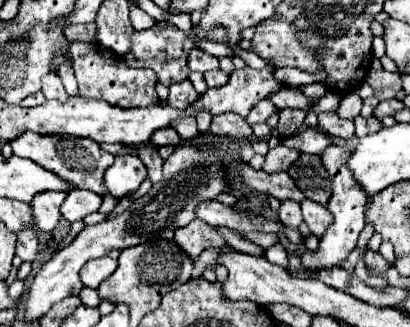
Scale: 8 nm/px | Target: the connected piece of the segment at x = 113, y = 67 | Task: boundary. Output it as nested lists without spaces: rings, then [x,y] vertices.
[[[73,42],[71,48],[73,58],[73,70],[79,84],[79,94],[83,98],[97,98],[105,100],[119,108],[137,108],[137,106],[155,106],[159,104],[157,96],[157,76],[149,68],[129,68],[121,56],[115,52],[109,52],[107,48],[101,48],[97,42]]]

